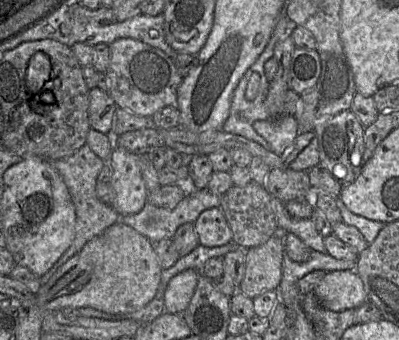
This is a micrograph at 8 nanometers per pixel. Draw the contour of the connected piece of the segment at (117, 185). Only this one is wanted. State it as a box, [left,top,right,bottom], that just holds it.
[108,146,147,216]

